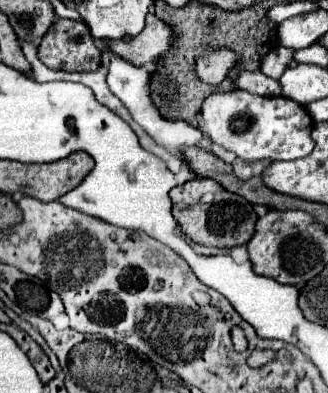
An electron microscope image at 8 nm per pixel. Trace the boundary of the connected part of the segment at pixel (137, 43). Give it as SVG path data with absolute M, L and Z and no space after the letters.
M153 12L147 14L147 22L141 34L131 40L109 40L109 50L133 66L153 64L155 58L171 48L171 28L163 24Z

